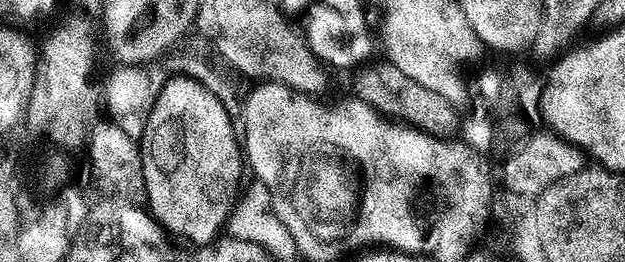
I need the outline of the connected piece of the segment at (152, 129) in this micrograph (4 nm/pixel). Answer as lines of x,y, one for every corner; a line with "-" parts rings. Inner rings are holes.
171,76
167,78
160,96
146,122
140,139
146,201
151,214
157,218
162,229
171,235
179,234
190,244
205,244
219,237
218,230
227,225
240,194
240,168
244,150
240,138
234,135
232,115
220,104
217,93
209,85
197,82
194,76

